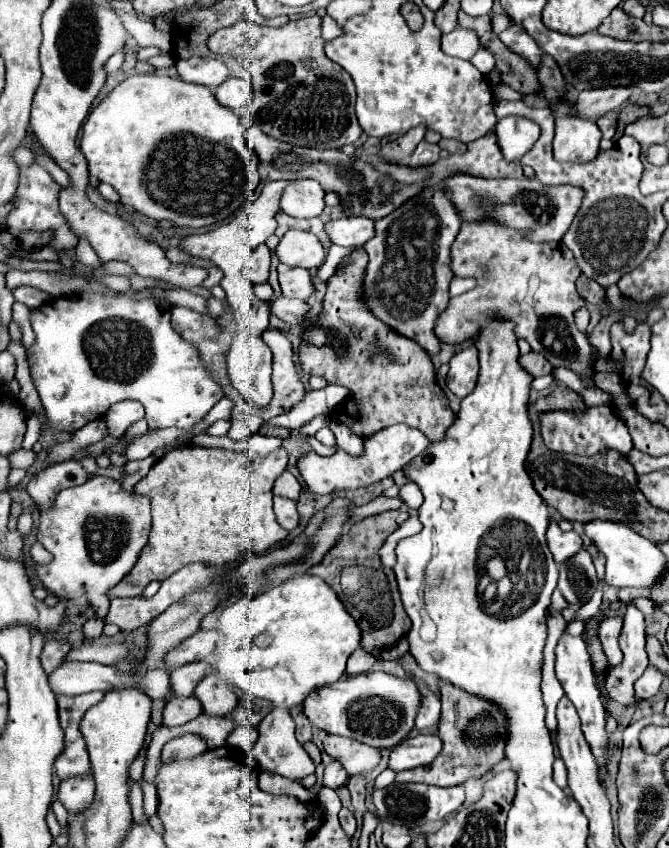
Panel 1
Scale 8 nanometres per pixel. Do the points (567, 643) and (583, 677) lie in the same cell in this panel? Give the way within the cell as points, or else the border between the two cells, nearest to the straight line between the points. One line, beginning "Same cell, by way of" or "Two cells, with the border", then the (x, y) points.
Same cell, by way of (584, 676)

